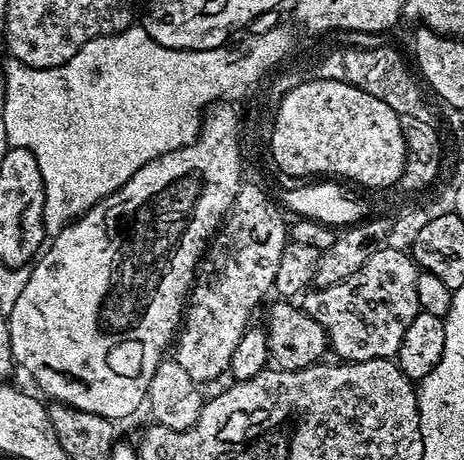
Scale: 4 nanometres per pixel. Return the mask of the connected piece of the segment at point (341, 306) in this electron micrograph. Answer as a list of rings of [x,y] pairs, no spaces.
[[[382,248],[355,272],[339,284],[313,288],[300,299],[299,305],[312,316],[329,336],[329,346],[338,359],[362,362],[376,358],[392,359],[403,344],[403,332],[407,332],[411,320],[421,309],[415,292],[415,280],[419,267],[404,250]]]

